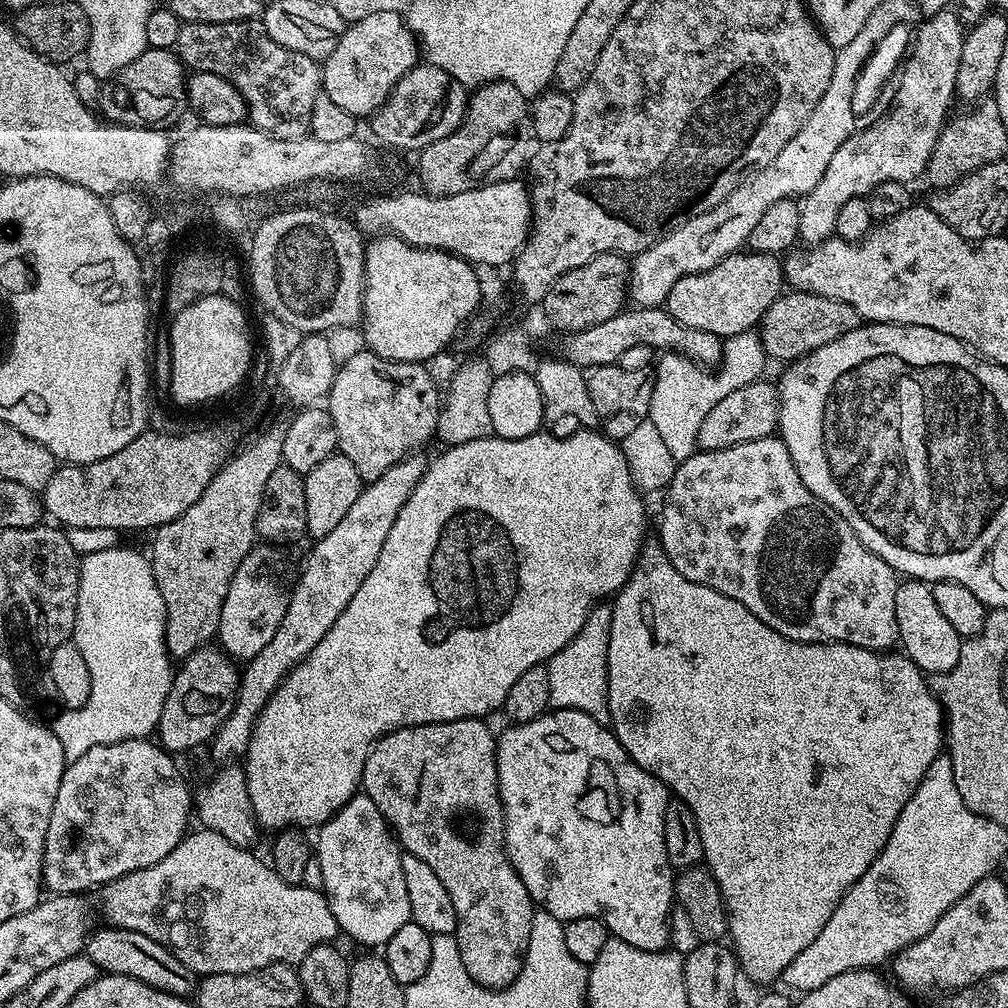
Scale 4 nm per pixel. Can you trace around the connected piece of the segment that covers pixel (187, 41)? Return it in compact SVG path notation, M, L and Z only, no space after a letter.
M256 20L181 23L174 51L185 69L226 78L242 94L252 127L279 140L309 135L310 110L314 110L314 98L322 94L321 65L306 54L278 46L266 34L263 23Z

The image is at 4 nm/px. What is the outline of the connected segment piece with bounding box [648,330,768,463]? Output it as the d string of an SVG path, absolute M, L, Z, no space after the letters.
M744 331L742 334L727 337L722 344L721 362L716 376L707 376L707 372L688 357L680 353L663 353L654 366L651 392L649 420L661 435L662 442L674 455L677 463L692 456L696 450L698 427L702 424L710 410L728 394L742 386L750 385L763 374L764 364L768 357L764 352L757 331Z

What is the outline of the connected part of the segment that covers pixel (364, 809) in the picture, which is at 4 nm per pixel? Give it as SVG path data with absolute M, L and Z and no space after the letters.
M363 794L352 797L338 814L319 825L320 837L314 840L314 856L322 866L323 893L336 919L337 929L360 944L383 946L394 938L394 933L410 923L410 897L406 895L406 882L402 878L402 849L383 814Z

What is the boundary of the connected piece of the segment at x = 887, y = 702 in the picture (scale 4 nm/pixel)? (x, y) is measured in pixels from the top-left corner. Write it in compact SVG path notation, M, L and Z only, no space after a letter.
M656 542L645 543L644 547L640 549L637 566L632 571L631 578L616 593L611 609L612 621L610 622L610 646L608 647L608 709L612 715L611 731L616 733L621 746L627 750L634 763L645 768L652 776L657 776L675 799L690 806L690 810L698 822L698 834L702 834L703 863L718 882L724 905L728 908L728 936L739 963L739 971L744 976L748 975L750 979L757 980L760 984L768 984L775 976L777 979L783 974L786 966L790 966L790 962L794 962L794 958L798 958L798 954L802 954L802 950L806 950L806 946L810 946L810 942L814 942L814 938L818 938L822 926L826 926L830 914L834 914L834 906L838 906L838 902L846 894L846 890L850 890L850 886L854 886L854 882L858 882L858 878L862 878L862 874L866 874L866 870L872 865L874 858L878 858L878 854L886 846L886 842L890 838L890 830L894 826L894 822L898 822L898 814L902 814L902 806L906 806L906 802L910 802L914 790L918 790L918 782L922 782L926 770L930 770L930 762L934 762L934 758L941 755L942 749L945 747L944 710L940 707L940 701L936 699L925 673L921 672L919 666L907 656L897 654L892 650L885 650L881 653L871 652L869 648L859 648L853 644L803 644L797 640L786 638L782 634L778 634L778 630L766 626L766 622L762 622L754 614L750 614L750 610L746 610L746 606L742 606L742 602L734 602L734 598L726 598L726 594L718 594L718 590L710 590L710 586L690 582L682 574L678 574L678 570L674 570L674 566L666 558L664 549Z

